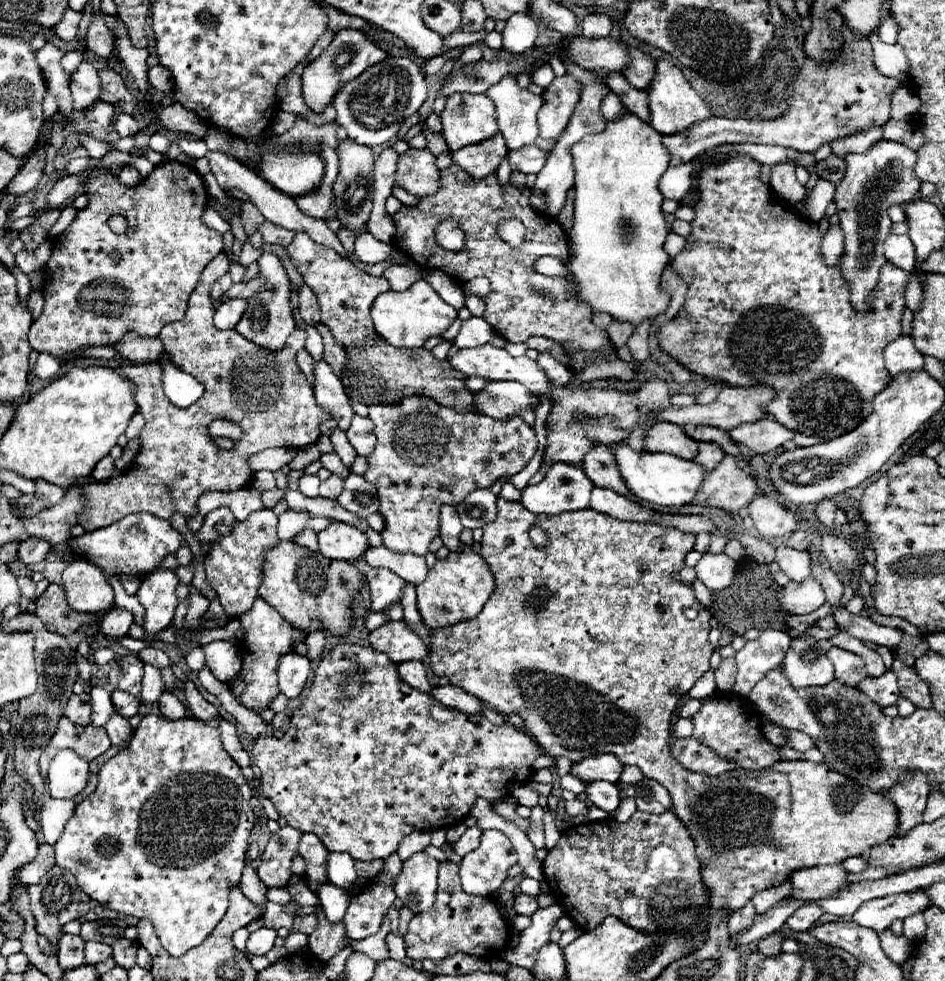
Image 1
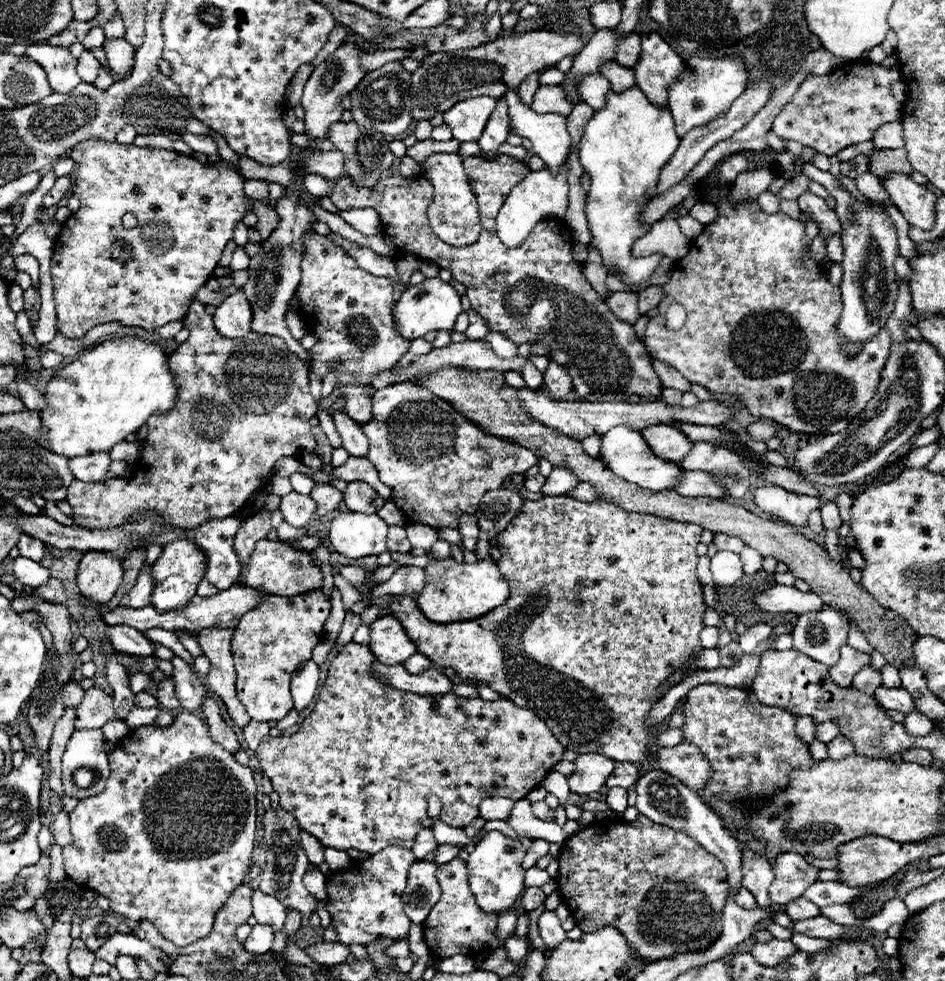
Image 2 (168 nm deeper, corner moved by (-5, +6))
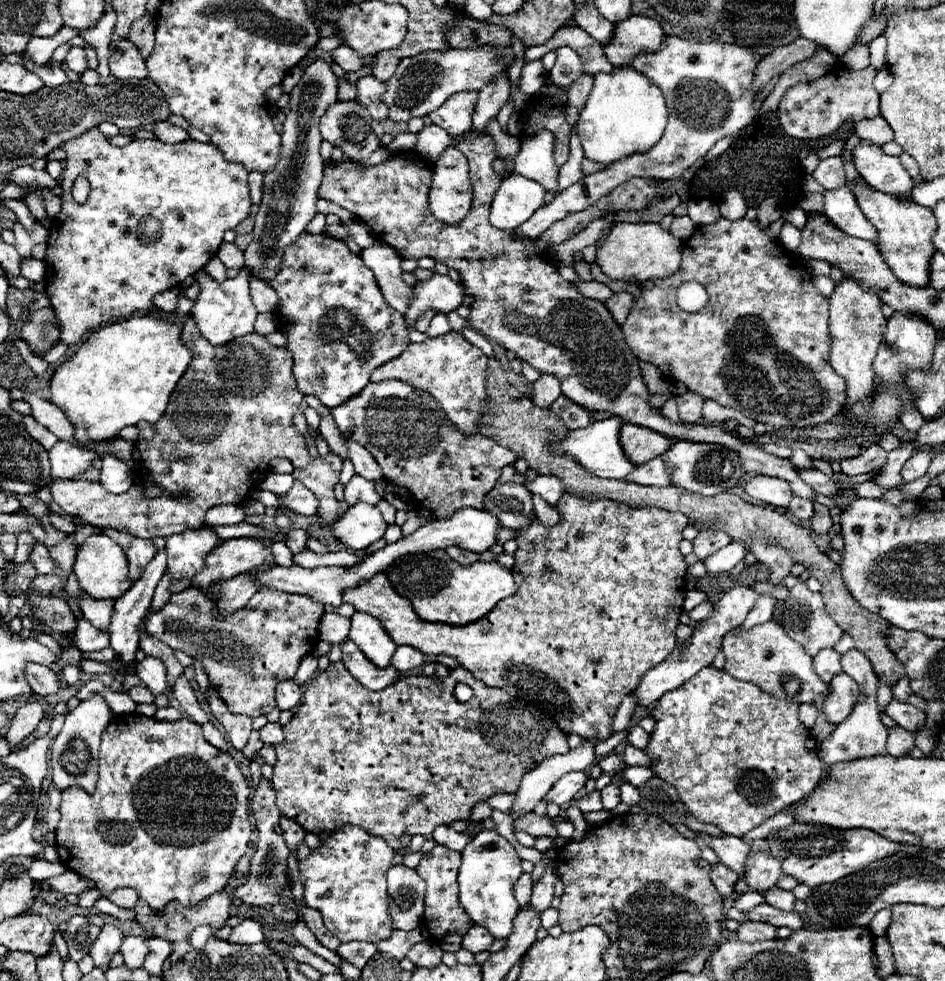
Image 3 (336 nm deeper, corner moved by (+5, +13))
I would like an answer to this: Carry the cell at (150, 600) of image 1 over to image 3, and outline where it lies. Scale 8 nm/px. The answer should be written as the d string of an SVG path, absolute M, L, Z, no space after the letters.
M208 528L186 530L166 538L166 574L170 574L170 592L182 592L192 586L194 576L204 568L206 554L216 546L218 536Z

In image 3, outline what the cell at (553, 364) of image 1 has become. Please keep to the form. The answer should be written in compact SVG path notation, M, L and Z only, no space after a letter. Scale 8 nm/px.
M542 374L534 384L532 384L532 400L540 408L548 408L554 398L558 398L560 392L560 380L554 378L552 374Z

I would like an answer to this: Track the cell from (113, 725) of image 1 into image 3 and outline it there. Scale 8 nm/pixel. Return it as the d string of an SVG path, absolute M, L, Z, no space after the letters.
M84 618L78 620L74 634L76 634L76 642L74 644L76 644L76 648L80 652L100 652L100 650L110 646L108 636L104 632L94 630L92 624L88 620L84 620Z

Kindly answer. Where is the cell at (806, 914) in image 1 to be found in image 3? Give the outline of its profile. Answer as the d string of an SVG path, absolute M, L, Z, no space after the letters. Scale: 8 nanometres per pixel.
M770 888L770 892L764 892L766 904L780 908L780 910L794 910L794 894L790 890L782 890L782 888Z

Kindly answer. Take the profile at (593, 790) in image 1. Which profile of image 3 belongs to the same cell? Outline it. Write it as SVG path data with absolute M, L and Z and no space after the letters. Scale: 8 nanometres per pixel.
M608 784L604 790L600 790L600 794L604 810L614 810L620 804L620 790L616 784Z

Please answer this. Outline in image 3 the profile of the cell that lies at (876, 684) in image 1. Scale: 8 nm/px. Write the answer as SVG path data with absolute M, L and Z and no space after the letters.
M892 698L888 704L886 704L886 710L884 710L898 726L902 726L902 728L906 728L906 730L916 730L918 726L922 726L924 724L924 712L922 710L918 710L918 708L914 708L914 706L910 706L910 704L904 704L904 702L900 702L900 700L896 700L896 698Z

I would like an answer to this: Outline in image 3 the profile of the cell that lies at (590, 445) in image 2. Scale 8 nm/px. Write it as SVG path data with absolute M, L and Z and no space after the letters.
M560 396L558 400L554 400L554 404L550 406L550 410L554 414L558 414L570 430L582 428L582 426L588 426L590 424L590 412L586 408L574 404L566 396Z

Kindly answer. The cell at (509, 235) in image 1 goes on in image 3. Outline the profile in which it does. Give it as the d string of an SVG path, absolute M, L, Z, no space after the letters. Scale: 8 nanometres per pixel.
M516 172L508 174L492 200L490 224L500 230L518 228L544 204L544 196L546 188L542 184Z

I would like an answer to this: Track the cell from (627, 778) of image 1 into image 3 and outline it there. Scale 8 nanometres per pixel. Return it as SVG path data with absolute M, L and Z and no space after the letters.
M608 754L600 760L600 768L602 768L602 774L608 774L608 776L618 776L626 764L624 760L618 756L618 754Z

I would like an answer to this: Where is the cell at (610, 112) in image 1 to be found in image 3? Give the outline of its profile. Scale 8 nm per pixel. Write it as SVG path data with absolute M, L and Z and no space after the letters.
M568 46L558 48L556 54L558 54L558 58L556 58L556 64L554 64L554 72L550 70L550 78L554 74L554 84L558 88L568 90L584 74L582 58L578 56L578 52L574 52Z

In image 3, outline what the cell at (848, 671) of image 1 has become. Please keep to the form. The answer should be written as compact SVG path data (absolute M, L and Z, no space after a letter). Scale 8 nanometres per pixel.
M824 648L822 652L818 652L818 654L814 656L814 670L816 670L816 674L818 674L824 682L830 682L836 674L842 672L840 658L842 658L842 654L836 652L834 648Z

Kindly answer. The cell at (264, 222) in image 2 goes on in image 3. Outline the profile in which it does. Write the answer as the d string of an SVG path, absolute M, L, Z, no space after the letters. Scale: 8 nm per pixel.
M252 206L252 212L250 212L250 216L246 218L246 220L242 220L234 230L238 232L238 234L248 234L248 232L252 232L252 228L254 228L254 218L256 218L256 212L258 212L258 206Z

